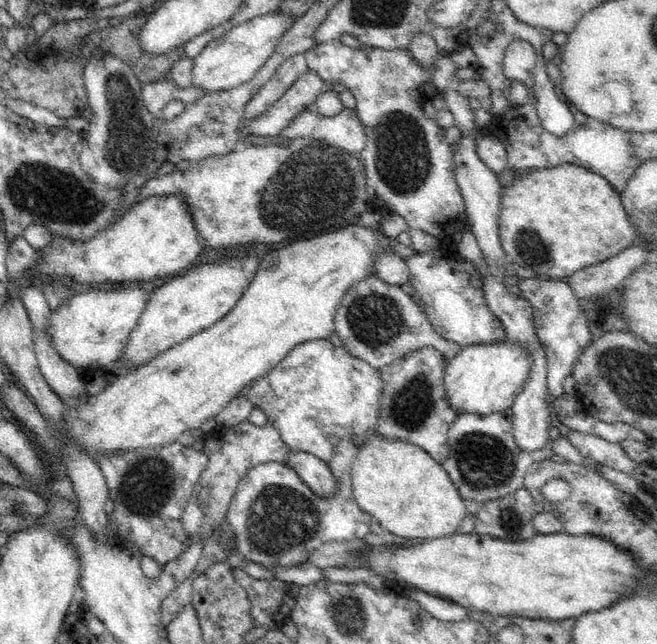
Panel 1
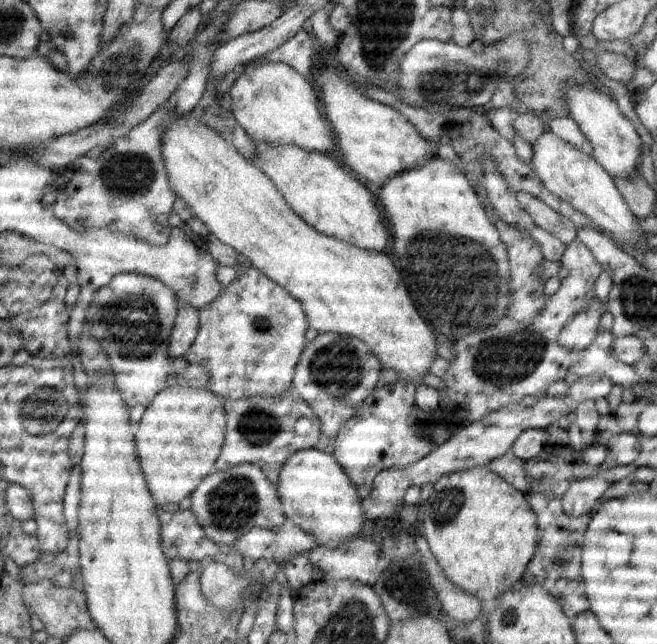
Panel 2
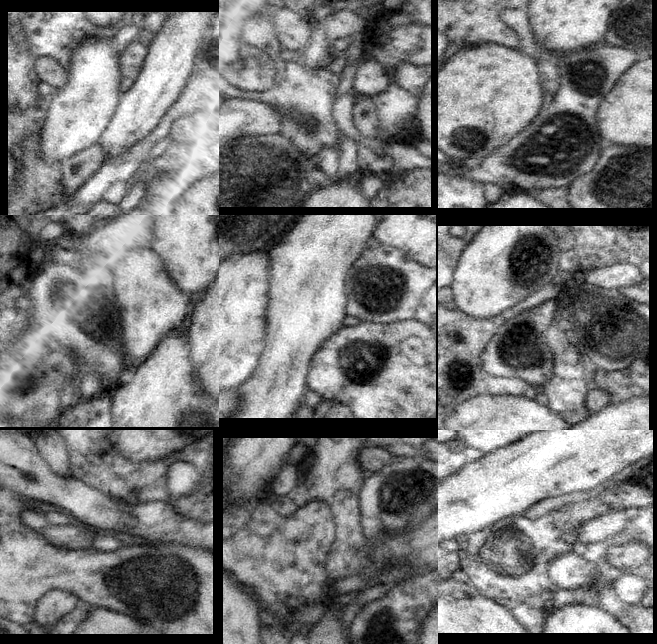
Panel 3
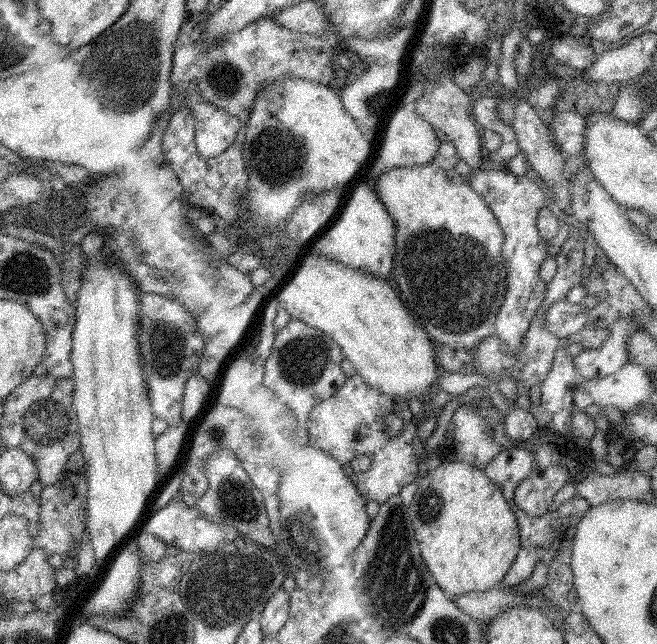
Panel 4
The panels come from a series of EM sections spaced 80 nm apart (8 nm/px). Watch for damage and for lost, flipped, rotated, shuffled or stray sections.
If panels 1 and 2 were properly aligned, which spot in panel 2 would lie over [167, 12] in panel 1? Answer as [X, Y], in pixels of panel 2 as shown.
[593, 94]

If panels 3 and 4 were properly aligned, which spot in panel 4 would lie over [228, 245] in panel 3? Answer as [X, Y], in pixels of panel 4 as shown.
[398, 229]

